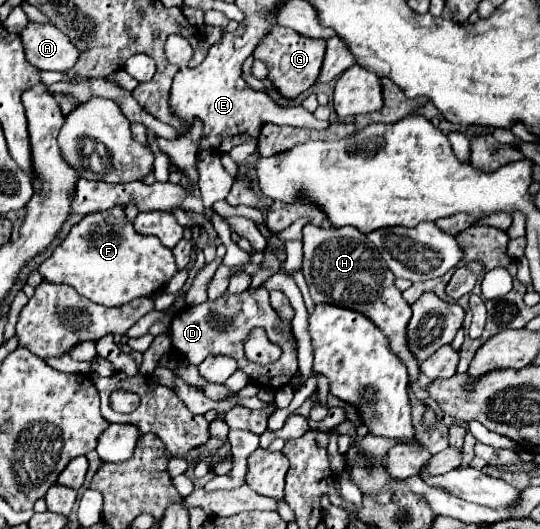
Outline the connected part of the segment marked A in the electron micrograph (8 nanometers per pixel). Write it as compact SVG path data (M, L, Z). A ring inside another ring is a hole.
M28 23L22 31L26 59L36 69L68 71L78 63L76 45L54 25Z

